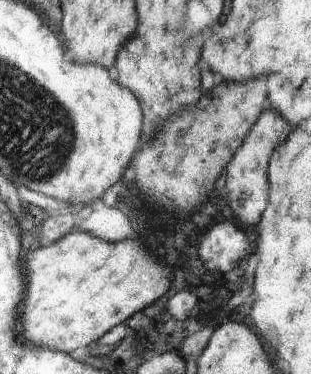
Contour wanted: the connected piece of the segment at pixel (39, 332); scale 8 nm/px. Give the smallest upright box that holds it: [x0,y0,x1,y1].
[20,231,171,352]

